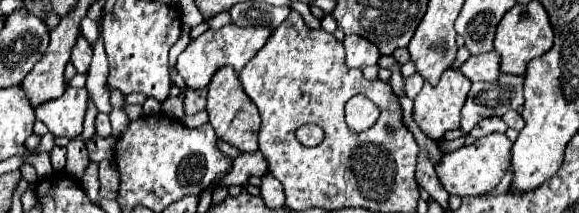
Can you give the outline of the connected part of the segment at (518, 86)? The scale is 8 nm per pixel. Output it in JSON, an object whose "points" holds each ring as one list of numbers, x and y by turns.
{"points":[[501,74,493,82,473,82,467,102,463,106,461,130,467,134,471,128,491,116,503,116,507,110,517,110,523,104,523,76]]}

